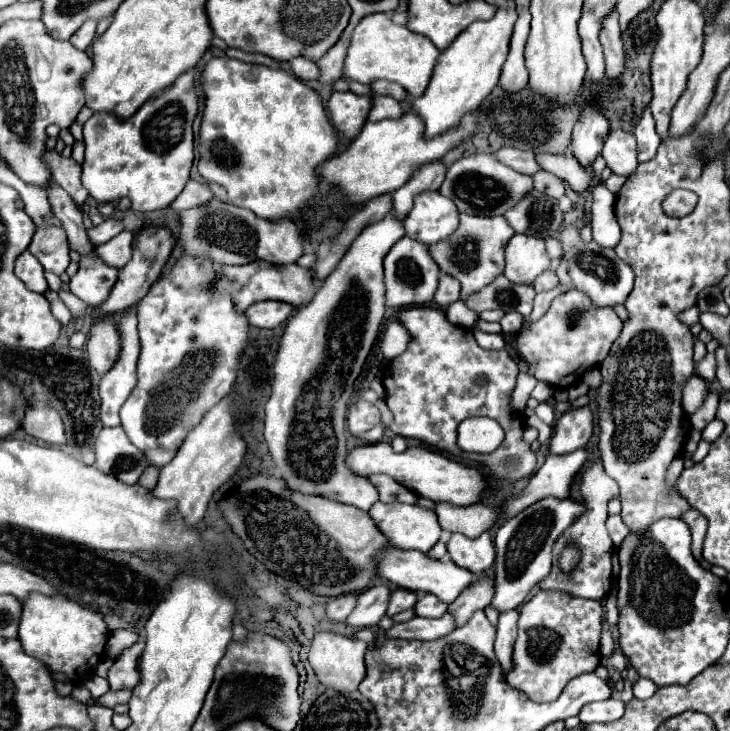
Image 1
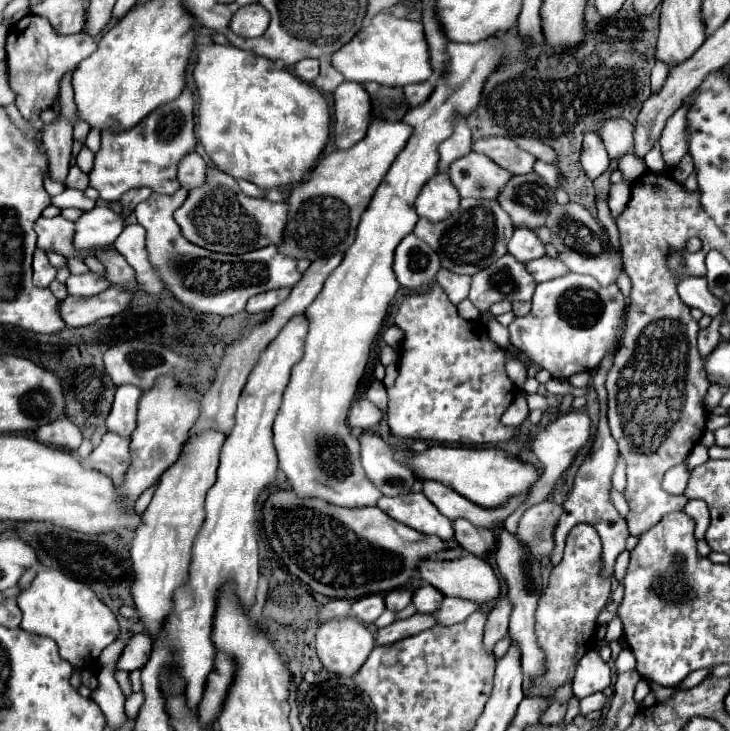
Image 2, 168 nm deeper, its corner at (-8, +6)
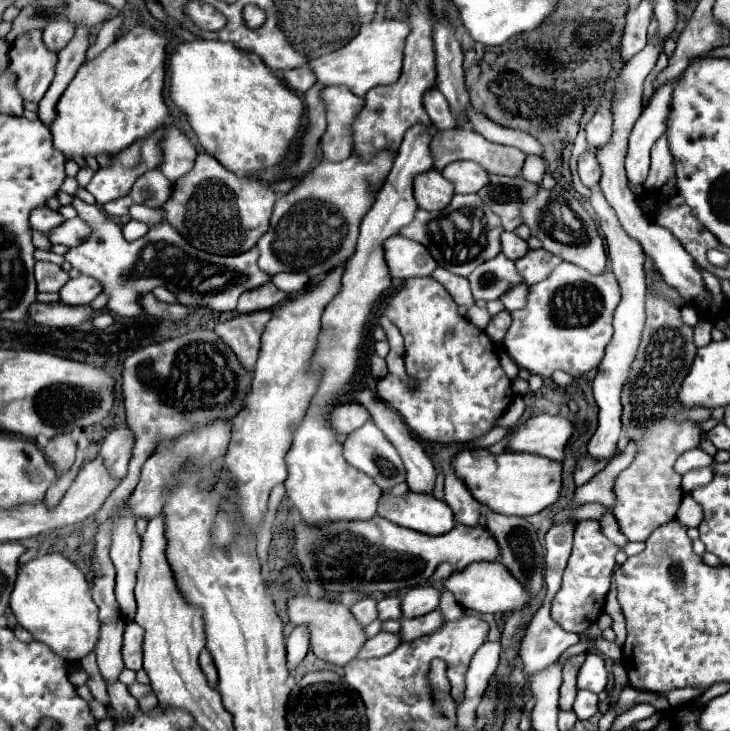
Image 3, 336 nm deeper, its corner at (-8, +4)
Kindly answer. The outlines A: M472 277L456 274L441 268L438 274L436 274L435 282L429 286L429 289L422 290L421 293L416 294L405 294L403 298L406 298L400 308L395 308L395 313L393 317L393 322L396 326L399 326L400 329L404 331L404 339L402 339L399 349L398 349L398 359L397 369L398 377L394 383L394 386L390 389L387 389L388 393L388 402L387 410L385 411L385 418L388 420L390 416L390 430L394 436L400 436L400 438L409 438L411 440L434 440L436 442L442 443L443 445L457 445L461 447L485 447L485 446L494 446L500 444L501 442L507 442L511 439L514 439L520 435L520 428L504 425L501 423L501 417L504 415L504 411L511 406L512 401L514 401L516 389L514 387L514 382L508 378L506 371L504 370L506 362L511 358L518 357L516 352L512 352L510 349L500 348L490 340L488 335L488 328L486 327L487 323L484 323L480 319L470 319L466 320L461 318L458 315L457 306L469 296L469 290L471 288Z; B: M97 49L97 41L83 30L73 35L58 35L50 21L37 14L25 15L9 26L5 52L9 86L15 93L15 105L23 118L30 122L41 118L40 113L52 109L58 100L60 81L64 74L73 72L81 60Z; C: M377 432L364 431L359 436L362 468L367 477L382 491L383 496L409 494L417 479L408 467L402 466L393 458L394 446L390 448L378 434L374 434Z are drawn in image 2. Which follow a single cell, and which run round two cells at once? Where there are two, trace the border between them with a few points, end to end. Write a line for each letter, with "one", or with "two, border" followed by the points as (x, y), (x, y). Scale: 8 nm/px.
A: two, border (436, 281), (445, 295), (455, 305)
B: one
C: one

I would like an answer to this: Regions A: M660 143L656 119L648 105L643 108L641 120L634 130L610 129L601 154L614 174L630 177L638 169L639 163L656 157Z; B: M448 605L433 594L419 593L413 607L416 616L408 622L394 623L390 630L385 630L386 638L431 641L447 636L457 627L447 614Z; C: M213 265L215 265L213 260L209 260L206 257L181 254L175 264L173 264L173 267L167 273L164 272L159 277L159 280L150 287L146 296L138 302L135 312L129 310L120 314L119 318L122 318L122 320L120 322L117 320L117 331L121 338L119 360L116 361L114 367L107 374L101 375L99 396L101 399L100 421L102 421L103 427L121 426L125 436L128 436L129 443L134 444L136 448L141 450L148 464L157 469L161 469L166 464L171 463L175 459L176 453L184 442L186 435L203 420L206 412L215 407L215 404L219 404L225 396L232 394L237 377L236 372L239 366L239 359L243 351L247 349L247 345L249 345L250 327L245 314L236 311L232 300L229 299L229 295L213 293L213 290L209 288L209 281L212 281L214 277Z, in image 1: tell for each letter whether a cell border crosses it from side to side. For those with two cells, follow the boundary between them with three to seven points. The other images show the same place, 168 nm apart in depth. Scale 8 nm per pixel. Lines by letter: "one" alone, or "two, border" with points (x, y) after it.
A: two, border (632, 131), (636, 141), (636, 158), (639, 162)
B: two, border (446, 613), (435, 617), (416, 616)
C: two, border (135, 311), (140, 344), (136, 360), (136, 383), (119, 409), (121, 425)

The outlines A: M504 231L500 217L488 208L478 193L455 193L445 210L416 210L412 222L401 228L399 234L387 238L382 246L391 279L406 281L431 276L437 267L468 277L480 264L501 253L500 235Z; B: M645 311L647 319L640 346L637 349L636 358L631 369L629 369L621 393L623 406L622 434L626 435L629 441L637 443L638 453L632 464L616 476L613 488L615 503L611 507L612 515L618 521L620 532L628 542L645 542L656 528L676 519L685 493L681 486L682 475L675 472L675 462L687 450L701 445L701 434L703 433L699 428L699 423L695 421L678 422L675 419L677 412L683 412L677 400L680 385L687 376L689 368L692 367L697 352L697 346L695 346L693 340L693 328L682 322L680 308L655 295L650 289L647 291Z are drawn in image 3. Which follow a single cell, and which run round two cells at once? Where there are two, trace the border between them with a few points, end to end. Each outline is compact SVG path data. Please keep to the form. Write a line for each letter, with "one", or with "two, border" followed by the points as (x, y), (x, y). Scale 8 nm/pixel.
A: two, border (398, 234), (421, 243), (438, 266)
B: one

